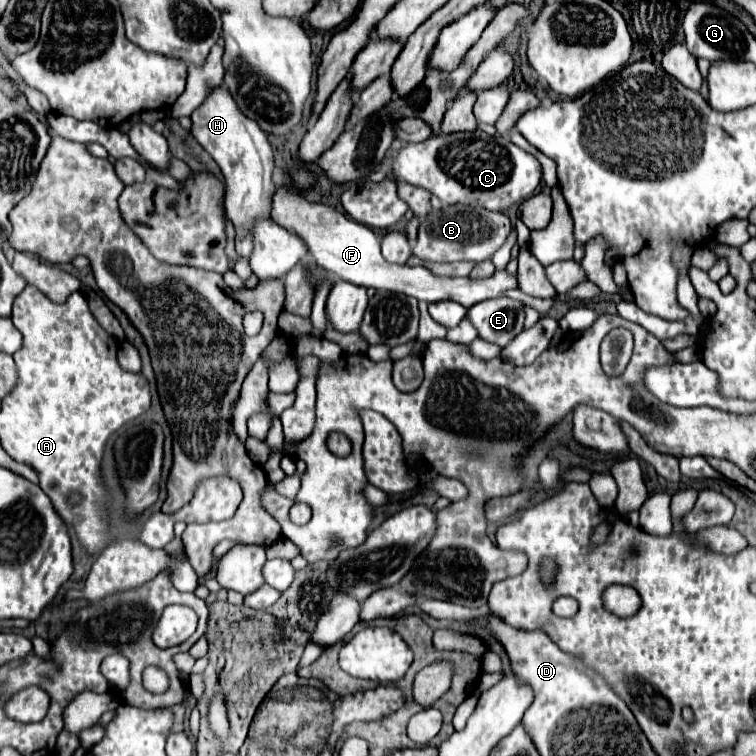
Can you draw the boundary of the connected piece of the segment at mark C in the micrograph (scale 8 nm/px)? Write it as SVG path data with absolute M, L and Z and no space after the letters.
M481 129L471 131L471 133L437 135L437 137L429 137L423 143L411 143L397 153L397 157L393 161L393 173L411 185L429 189L433 195L437 195L447 205L455 205L455 203L481 205L489 211L503 211L503 213L509 207L531 197L535 193L537 185L541 183L541 163L533 155L519 149L509 139L503 139L499 135L495 139Z

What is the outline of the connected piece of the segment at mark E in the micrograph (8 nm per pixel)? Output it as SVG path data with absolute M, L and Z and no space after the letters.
M509 297L485 299L469 309L469 319L477 327L479 337L505 347L523 331L525 305Z

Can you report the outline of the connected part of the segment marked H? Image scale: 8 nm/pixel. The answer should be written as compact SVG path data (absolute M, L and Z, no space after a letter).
M219 85L207 93L205 101L191 115L191 121L193 121L193 127L191 127L193 137L217 161L217 165L221 167L221 171L225 175L225 181L227 181L225 211L237 229L237 237L235 237L237 255L249 257L251 249L253 249L253 245L251 245L253 239L249 235L249 229L255 219L259 219L259 217L269 219L271 197L275 191L275 183L271 179L273 151L269 147L267 135L265 135L265 131L261 131L261 127L253 119L245 117L237 109L237 103L233 101L233 97L225 89L225 85Z

